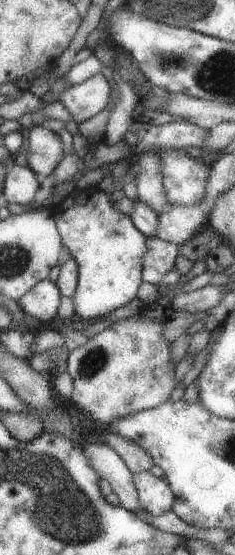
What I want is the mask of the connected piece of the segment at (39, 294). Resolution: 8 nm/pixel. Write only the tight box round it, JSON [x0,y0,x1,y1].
[20,278,64,321]

